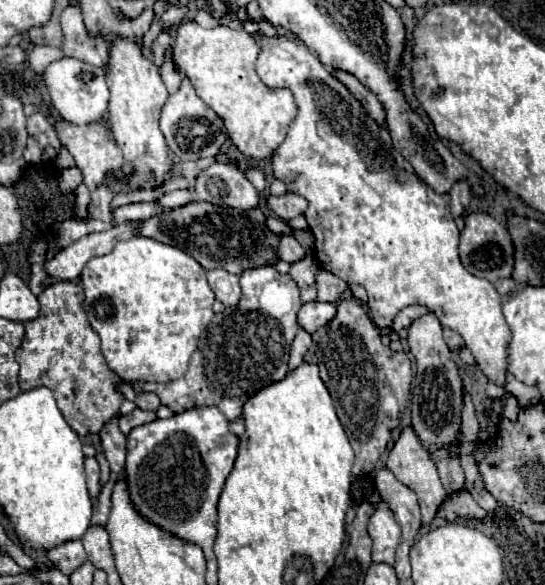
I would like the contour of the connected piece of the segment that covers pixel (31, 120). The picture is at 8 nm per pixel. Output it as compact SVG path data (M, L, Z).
M34 112L32 116L28 116L28 134L38 140L40 148L54 148L56 152L60 152L60 142L54 132L54 126L44 114Z

